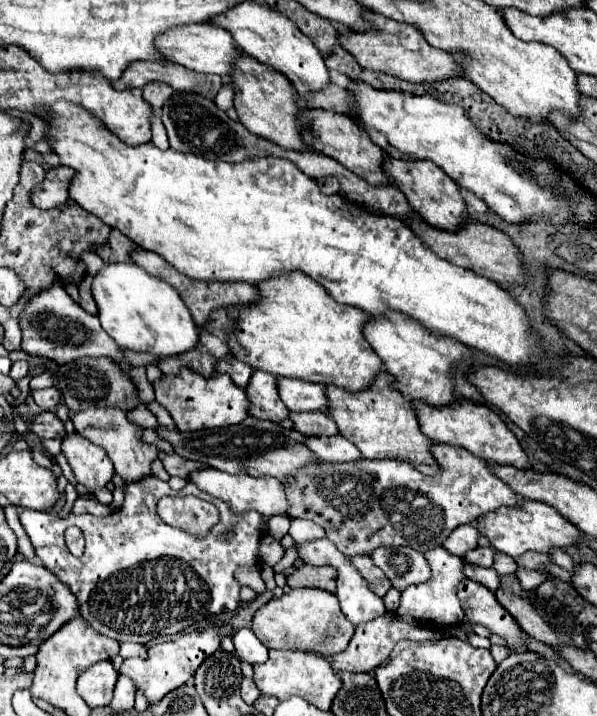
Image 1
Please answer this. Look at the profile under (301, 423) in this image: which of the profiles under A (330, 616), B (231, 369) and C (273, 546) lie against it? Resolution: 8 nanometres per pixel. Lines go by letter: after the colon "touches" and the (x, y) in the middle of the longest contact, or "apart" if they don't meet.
A: apart
B: apart
C: apart

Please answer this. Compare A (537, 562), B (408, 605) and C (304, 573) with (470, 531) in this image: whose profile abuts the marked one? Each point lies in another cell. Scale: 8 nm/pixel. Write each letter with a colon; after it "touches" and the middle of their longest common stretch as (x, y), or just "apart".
A: apart
B: touches (450, 551)
C: apart

